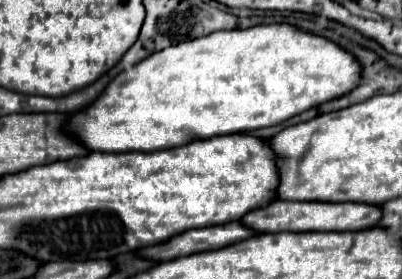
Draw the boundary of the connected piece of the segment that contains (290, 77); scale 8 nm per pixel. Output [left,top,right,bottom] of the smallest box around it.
[75,24,363,152]

